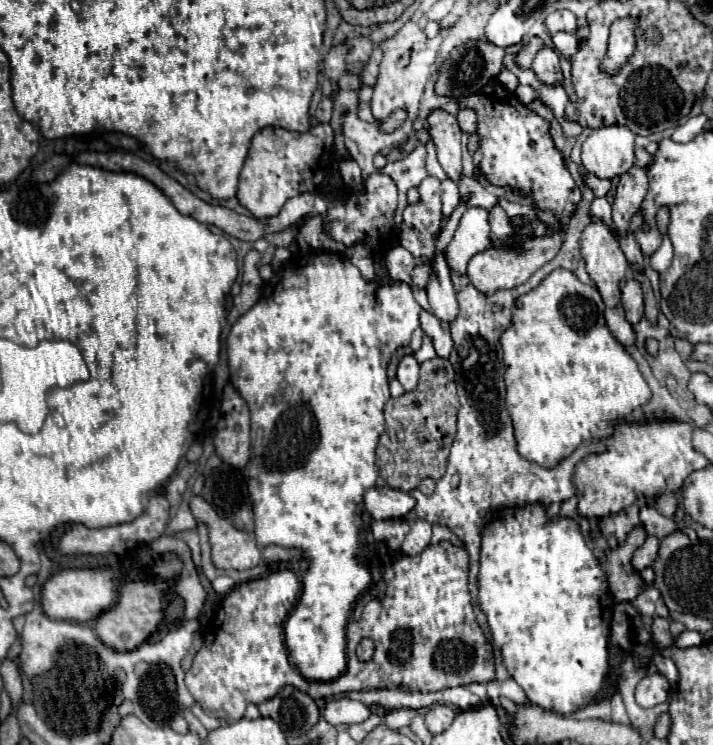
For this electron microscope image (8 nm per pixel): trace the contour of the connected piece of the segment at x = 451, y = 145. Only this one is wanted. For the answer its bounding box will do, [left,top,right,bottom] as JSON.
[428,109,462,181]

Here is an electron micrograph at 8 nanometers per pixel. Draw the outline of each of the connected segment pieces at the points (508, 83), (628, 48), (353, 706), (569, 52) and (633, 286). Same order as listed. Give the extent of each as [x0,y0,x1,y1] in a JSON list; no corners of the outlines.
[[497,68,519,92],[602,19,636,73],[322,699,370,725],[552,33,578,59],[622,279,644,325]]

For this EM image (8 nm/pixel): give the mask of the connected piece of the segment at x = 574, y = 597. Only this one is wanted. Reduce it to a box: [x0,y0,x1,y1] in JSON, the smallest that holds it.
[478,505,614,715]

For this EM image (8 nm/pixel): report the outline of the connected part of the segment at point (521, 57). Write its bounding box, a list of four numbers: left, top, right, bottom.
[516,36,545,67]

